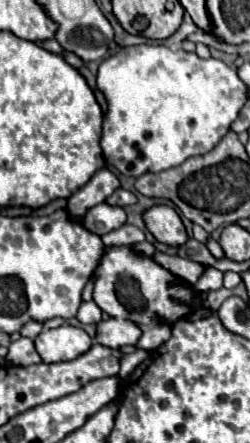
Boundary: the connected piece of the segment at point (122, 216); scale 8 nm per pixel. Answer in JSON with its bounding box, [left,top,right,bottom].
[82,202,126,236]

